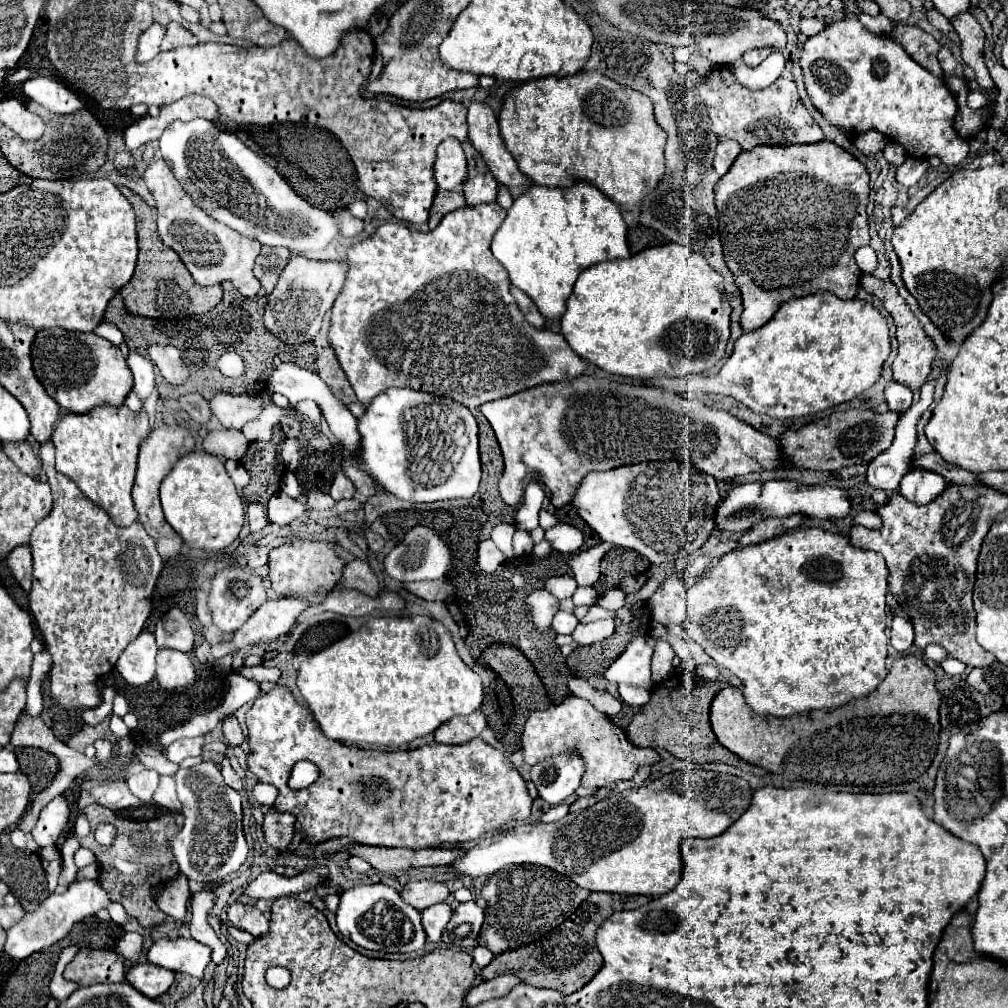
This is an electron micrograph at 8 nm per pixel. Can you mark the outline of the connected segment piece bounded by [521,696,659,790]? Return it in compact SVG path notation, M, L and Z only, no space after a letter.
M569 696L557 706L549 706L547 710L537 710L525 722L521 734L523 760L529 766L539 764L543 758L555 758L571 750L579 754L585 762L585 774L581 778L581 786L585 788L603 788L617 780L629 780L641 764L653 764L659 760L659 754L653 748L639 748L627 740L623 728L619 728L611 718L591 706L587 700Z

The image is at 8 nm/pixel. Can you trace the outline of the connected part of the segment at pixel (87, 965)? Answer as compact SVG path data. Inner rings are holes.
M83 948L67 964L63 978L77 982L81 988L93 984L119 984L125 980L125 958L113 950Z

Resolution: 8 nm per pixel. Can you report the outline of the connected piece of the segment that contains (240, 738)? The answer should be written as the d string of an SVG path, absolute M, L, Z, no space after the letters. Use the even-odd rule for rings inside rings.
M229 714L229 716L223 718L223 736L225 736L225 740L227 740L227 744L229 744L231 748L241 746L241 744L245 742L245 736L243 736L243 732L241 732L239 720L237 720L233 714Z

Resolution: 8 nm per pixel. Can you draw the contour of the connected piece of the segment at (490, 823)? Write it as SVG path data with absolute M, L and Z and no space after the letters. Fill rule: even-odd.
M275 686L271 688L265 696L259 696L255 700L255 704L249 708L249 712L245 714L245 722L247 722L247 728L249 728L249 756L247 756L247 768L257 776L259 782L267 782L267 784L273 784L279 788L279 796L277 796L277 804L275 808L279 812L291 812L295 814L297 822L295 822L295 834L303 834L303 838L309 842L309 844L319 844L319 842L325 842L325 840L331 840L331 838L349 838L357 844L371 844L371 846L384 846L393 848L413 848L413 850L419 850L419 848L439 848L439 846L455 846L455 844L463 844L463 842L471 842L471 840L477 840L481 838L485 832L491 832L491 830L497 830L509 822L523 822L529 814L531 814L531 796L527 792L527 784L525 780L521 778L519 770L511 764L511 760L507 758L505 752L489 746L487 742L483 742L481 738L473 738L465 744L457 744L457 746L449 746L449 744L439 744L439 742L433 742L433 744L427 744L427 746L421 746L421 748L415 748L415 750L405 750L405 752L379 752L379 750L363 750L363 748L357 748L357 746L347 746L347 744L341 744L341 742L331 742L321 730L319 730L319 724L315 722L315 716L311 714L311 710L305 706L305 704L299 704L293 696L293 692L287 688L287 686ZM301 760L309 760L313 762L317 768L319 768L319 778L307 786L305 790L299 790L299 792L293 792L289 786L287 786L287 780L291 776L291 768L301 762Z

